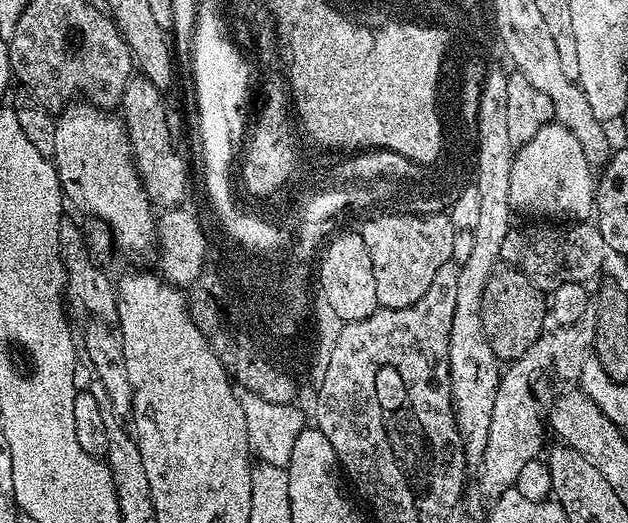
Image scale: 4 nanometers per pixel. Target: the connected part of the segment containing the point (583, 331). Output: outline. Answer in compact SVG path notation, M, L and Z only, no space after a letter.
M589 310L581 315L576 322L571 325L557 325L549 330L543 331L540 338L519 360L511 360L505 365L501 373L498 389L496 390L496 406L492 406L492 426L488 426L488 446L484 446L484 458L478 472L478 488L489 498L497 498L502 493L515 487L520 470L528 466L528 462L539 459L542 448L542 435L547 435L548 428L544 423L544 408L538 405L538 396L530 389L530 379L538 376L541 372L551 372L558 380L570 380L566 382L578 382L582 376L582 371L586 368L586 363L591 363L594 343L596 342L596 314Z

